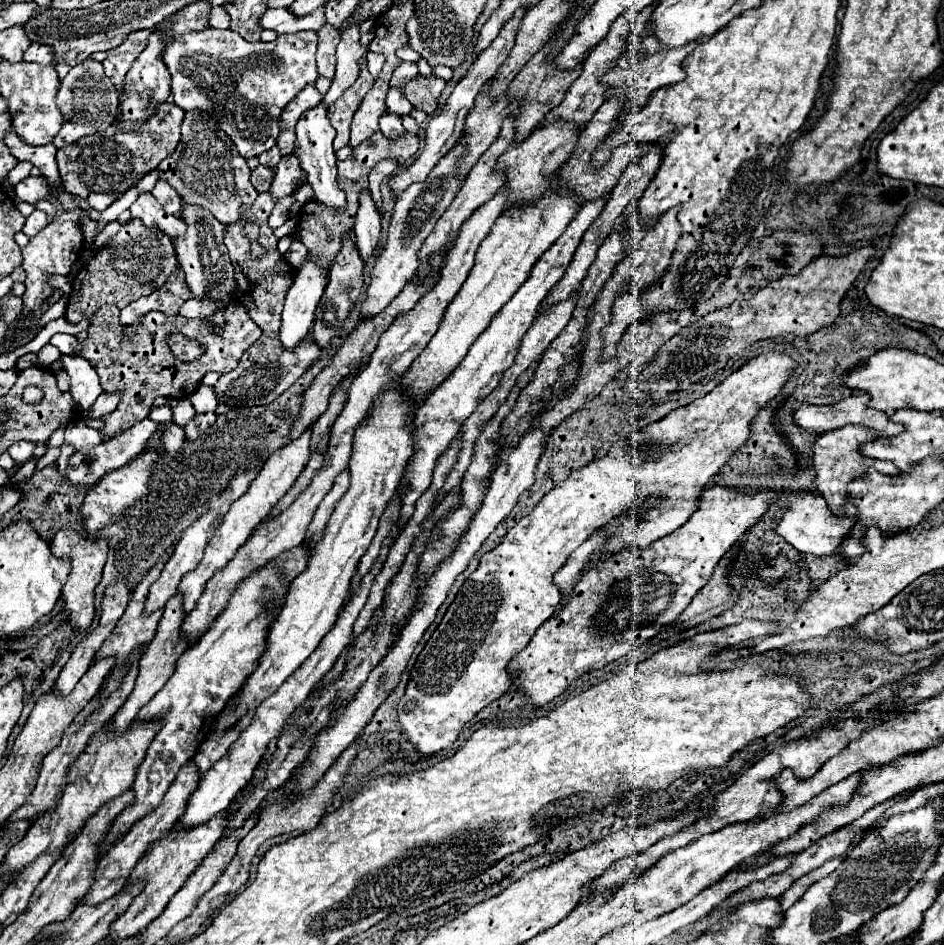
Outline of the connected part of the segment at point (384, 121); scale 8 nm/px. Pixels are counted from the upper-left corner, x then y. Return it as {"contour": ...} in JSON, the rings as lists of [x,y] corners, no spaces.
{"contour":[[[385,113],[379,121],[379,127],[381,127],[381,133],[391,141],[397,141],[405,131],[401,125],[401,117],[397,117],[393,113]]]}

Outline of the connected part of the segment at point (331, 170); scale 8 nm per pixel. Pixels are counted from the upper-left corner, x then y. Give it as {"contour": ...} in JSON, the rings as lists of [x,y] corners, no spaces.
{"contour":[[[319,103],[317,107],[305,111],[305,115],[297,123],[297,149],[295,153],[301,157],[301,167],[307,173],[307,183],[315,191],[315,199],[325,203],[327,207],[341,209],[345,205],[345,193],[341,191],[337,183],[337,157],[333,149],[333,137],[335,129],[329,123],[327,117],[327,107]]]}

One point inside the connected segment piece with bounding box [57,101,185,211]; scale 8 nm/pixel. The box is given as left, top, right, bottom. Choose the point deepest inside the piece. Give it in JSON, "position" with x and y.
{"position":[98,168]}

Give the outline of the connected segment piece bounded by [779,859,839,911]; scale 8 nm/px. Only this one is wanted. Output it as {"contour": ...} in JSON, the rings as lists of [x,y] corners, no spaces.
{"contour":[[[831,859],[831,861],[823,863],[819,869],[813,869],[811,873],[803,875],[801,879],[797,879],[797,881],[795,881],[795,883],[781,895],[781,899],[779,899],[779,901],[781,901],[781,909],[787,911],[797,899],[803,897],[803,893],[807,891],[807,887],[809,887],[811,883],[815,883],[815,881],[827,877],[831,871],[835,871],[835,867],[839,867],[839,859]]]}

